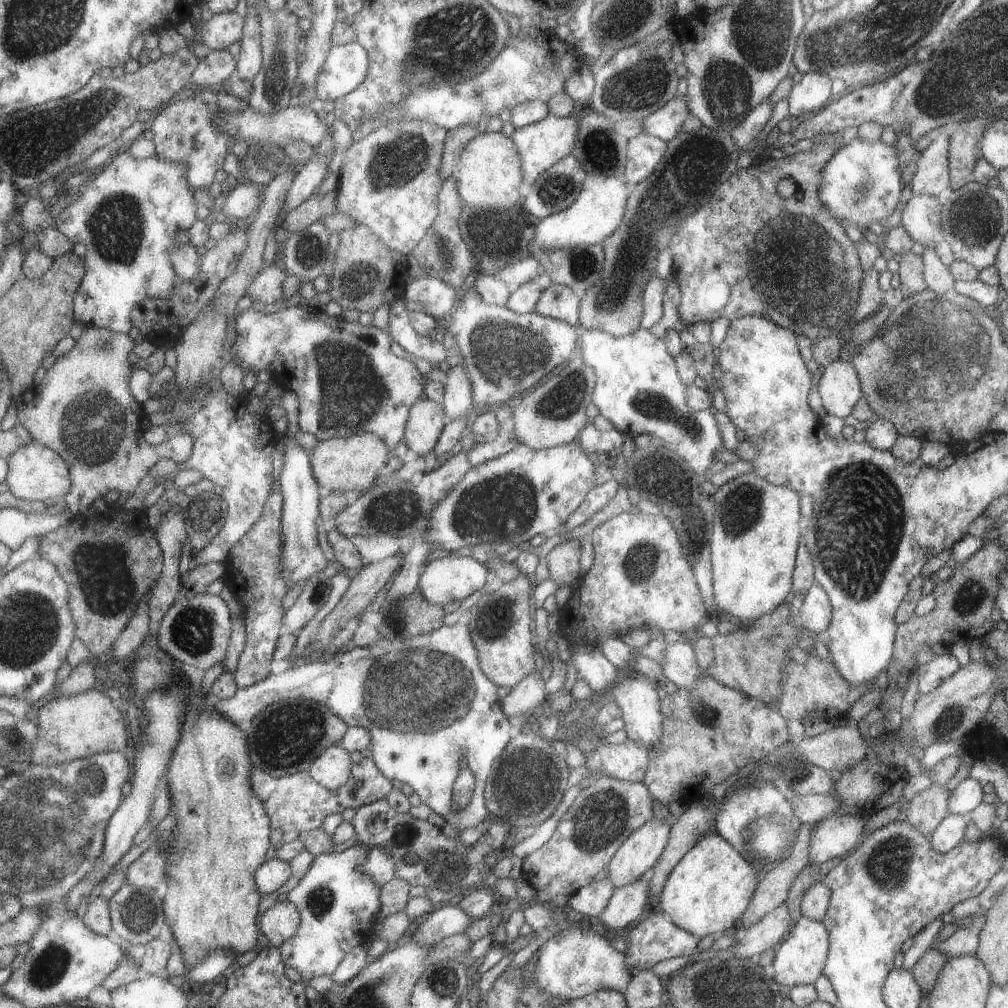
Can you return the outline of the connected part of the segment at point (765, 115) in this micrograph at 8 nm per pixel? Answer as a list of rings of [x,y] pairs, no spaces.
[[[765,98],[755,108],[751,108],[747,116],[735,126],[733,136],[737,140],[735,144],[739,146],[739,150],[749,150],[753,146],[753,140],[759,136],[765,122],[771,118],[771,112],[773,112],[773,102]]]

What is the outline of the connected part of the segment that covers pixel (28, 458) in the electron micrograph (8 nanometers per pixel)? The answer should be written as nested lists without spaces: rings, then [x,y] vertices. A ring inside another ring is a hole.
[[[31,442],[11,454],[9,458],[9,476],[7,486],[17,500],[47,500],[51,496],[61,496],[61,500],[71,492],[73,474],[67,460],[53,448],[43,446],[39,442]]]

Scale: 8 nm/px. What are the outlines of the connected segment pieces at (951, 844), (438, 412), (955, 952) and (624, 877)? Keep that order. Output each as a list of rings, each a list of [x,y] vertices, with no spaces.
[[[947,814],[929,836],[931,850],[945,854],[945,852],[953,850],[957,844],[961,844],[963,834],[965,834],[965,824],[967,824],[967,816]]]
[[[423,396],[411,410],[405,446],[419,458],[425,458],[439,446],[443,430],[447,430],[447,412],[443,402]]]
[[[975,914],[969,918],[969,926],[963,924],[963,928],[957,928],[947,940],[939,942],[939,952],[947,954],[949,958],[959,958],[967,954],[975,954],[977,944],[979,944],[979,934],[981,928],[985,926],[985,914]]]
[[[651,818],[627,838],[609,866],[609,878],[617,890],[637,882],[659,864],[659,858],[663,858],[671,842],[673,826],[671,818]]]

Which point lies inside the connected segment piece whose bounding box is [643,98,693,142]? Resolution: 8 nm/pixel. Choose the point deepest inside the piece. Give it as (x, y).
(668, 122)

